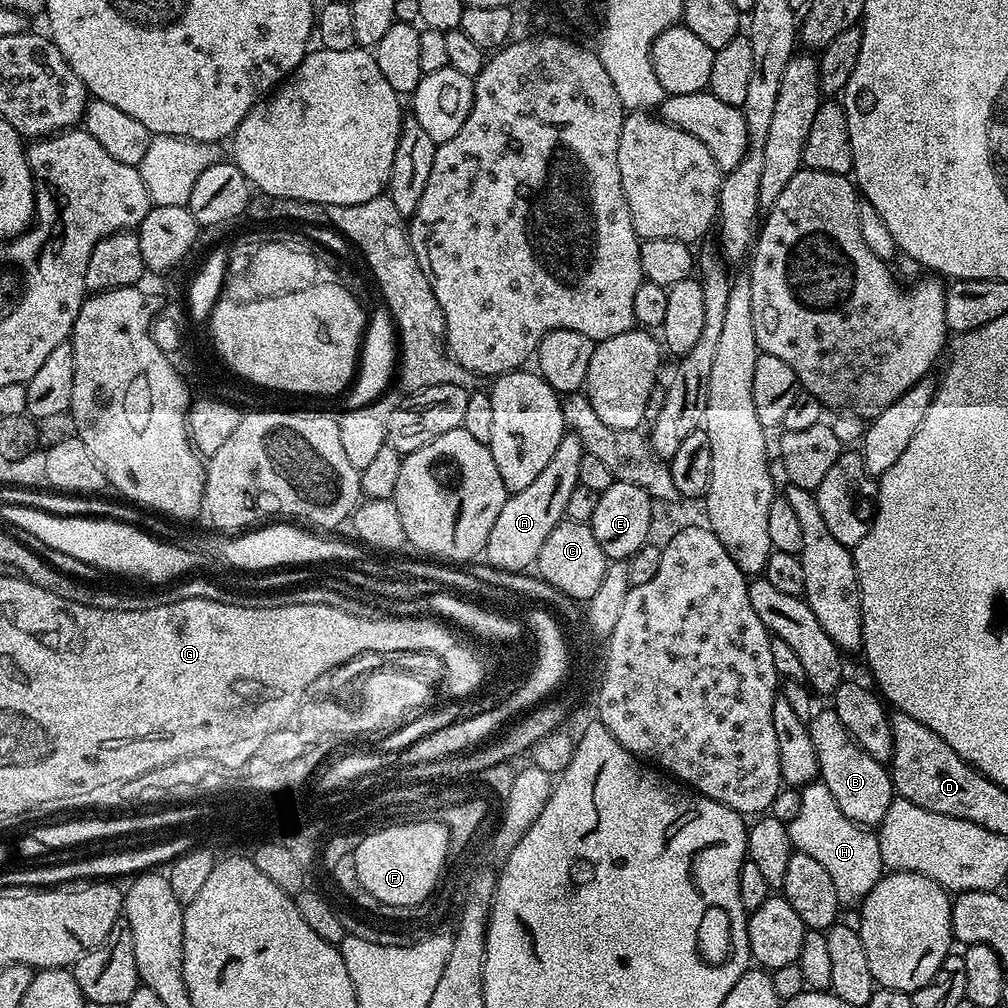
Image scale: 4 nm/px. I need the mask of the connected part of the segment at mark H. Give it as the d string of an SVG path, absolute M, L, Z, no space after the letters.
M821 780L805 785L800 792L802 805L797 818L789 821L793 849L817 859L833 879L841 907L855 907L884 874L884 863L877 835L849 819L838 807L834 796Z

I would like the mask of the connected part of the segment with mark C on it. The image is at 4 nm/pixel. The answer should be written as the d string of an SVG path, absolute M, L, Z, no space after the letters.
M565 518L546 538L545 545L539 551L536 570L539 577L560 589L571 601L586 602L598 590L609 563L605 552L594 538L591 525Z

